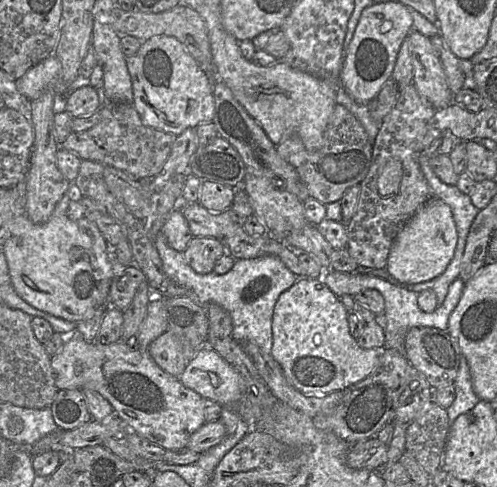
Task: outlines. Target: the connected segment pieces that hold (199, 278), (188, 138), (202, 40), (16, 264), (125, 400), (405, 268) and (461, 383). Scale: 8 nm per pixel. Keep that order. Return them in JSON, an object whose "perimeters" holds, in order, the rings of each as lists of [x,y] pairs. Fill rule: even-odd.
{"perimeters":[[[[162,231],[153,239],[162,261],[162,269],[171,281],[181,287],[193,291],[201,302],[216,303],[229,312],[233,329],[231,337],[240,344],[251,341],[257,344],[264,353],[271,353],[273,344],[272,317],[275,304],[284,291],[289,289],[298,276],[291,272],[286,265],[275,256],[262,256],[252,259],[237,259],[230,271],[216,274],[195,272],[185,261],[182,252],[171,248]]],[[[186,128],[176,136],[170,154],[160,172],[151,178],[139,180],[147,180],[148,188],[159,194],[173,175],[185,174],[187,176],[190,174],[189,161],[199,146],[196,128]]],[[[183,2],[160,13],[142,12],[137,9],[125,11],[119,7],[112,8],[108,13],[98,10],[98,21],[109,24],[119,36],[131,35],[141,41],[161,34],[173,36],[184,45],[205,72],[213,69],[212,51],[205,22],[197,11]]],[[[67,192],[56,205],[51,218],[41,224],[33,223],[25,214],[10,222],[9,237],[3,253],[5,255],[12,285],[16,293],[28,304],[70,322],[90,319],[102,305],[110,307],[109,292],[114,277],[114,267],[108,259],[108,244],[97,225],[82,217],[71,220],[67,217],[69,202]]],[[[149,286],[149,303],[146,315],[136,333],[136,344],[130,346],[124,341],[116,341],[109,345],[87,342],[75,330],[66,337],[61,350],[51,357],[51,366],[55,375],[55,385],[61,389],[92,389],[107,399],[122,420],[131,430],[165,450],[179,450],[186,447],[190,436],[205,422],[203,400],[197,392],[184,386],[176,378],[162,370],[149,354],[149,345],[158,336],[167,331],[167,311],[164,295],[160,291],[152,291]]],[[[431,196],[398,233],[388,255],[386,270],[401,284],[426,282],[441,275],[450,263],[457,244],[457,228],[451,208]]],[[[461,355],[460,358],[454,388],[455,399],[451,406],[446,409],[450,425],[459,415],[471,411],[480,401],[473,390],[469,365],[464,355]]]]}

